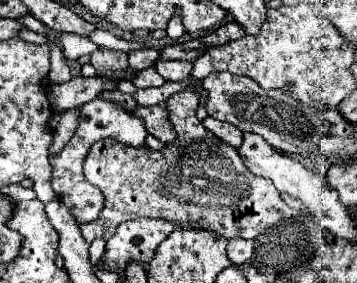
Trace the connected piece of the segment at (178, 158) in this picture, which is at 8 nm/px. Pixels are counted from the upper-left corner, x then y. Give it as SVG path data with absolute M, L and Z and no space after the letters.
M194 87L168 99L170 121L178 137L162 151L126 147L114 139L102 139L92 145L84 161L84 175L102 191L104 211L94 223L80 225L88 243L98 237L110 239L120 223L142 217L162 217L182 227L210 229L226 239L256 239L272 223L304 215L304 211L292 209L282 201L270 179L252 175L234 147L202 127L196 117L198 103Z

